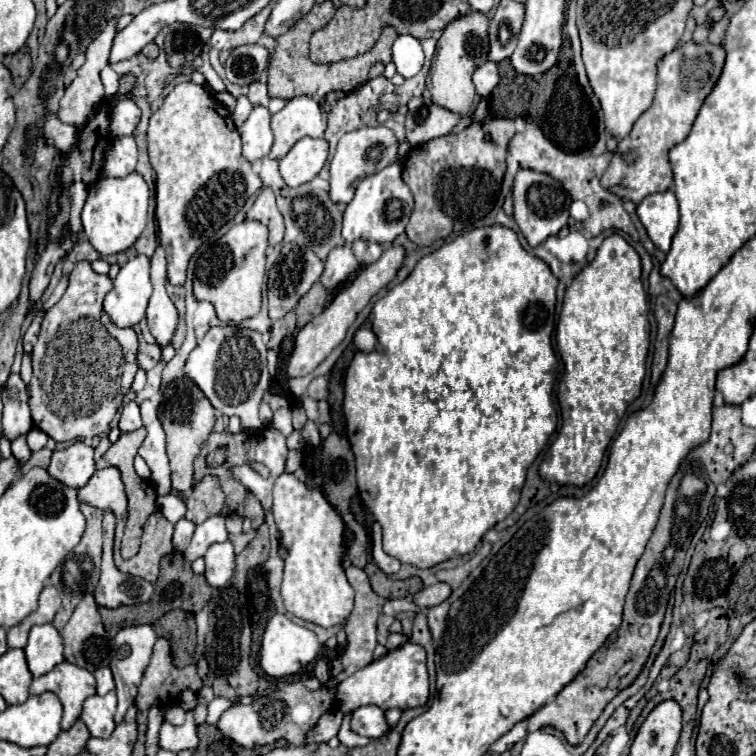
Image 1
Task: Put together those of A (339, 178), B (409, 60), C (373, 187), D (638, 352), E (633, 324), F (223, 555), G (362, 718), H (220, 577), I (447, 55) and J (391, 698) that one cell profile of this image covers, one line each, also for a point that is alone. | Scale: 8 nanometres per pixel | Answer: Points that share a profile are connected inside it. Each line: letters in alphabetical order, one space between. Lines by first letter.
A
B
C
D E
F H
G
I
J

